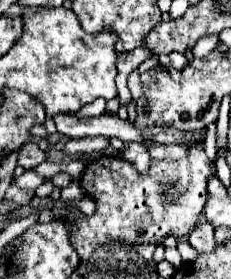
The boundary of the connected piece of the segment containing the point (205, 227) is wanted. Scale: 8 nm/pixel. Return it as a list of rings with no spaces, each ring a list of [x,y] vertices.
[[[209,222],[199,224],[187,240],[197,252],[211,252],[215,250],[215,238],[213,238],[213,226],[209,226]]]

